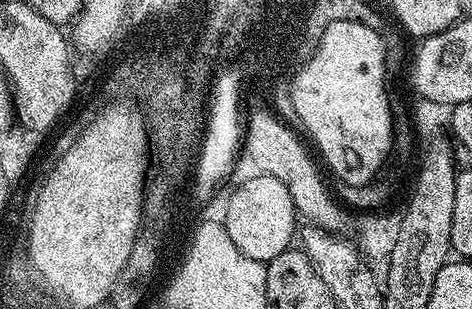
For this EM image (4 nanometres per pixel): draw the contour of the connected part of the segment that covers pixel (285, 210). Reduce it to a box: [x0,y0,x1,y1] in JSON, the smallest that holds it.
[224,176,299,264]

